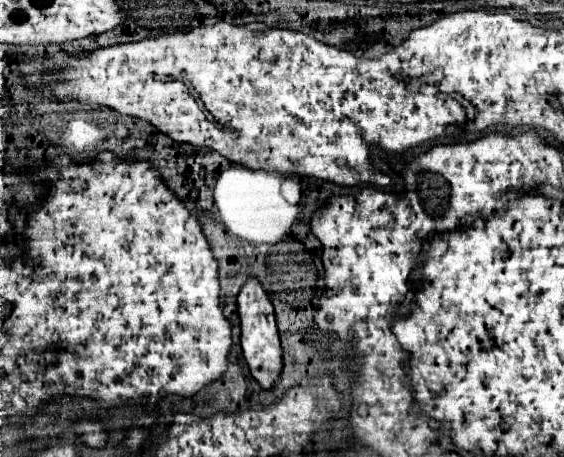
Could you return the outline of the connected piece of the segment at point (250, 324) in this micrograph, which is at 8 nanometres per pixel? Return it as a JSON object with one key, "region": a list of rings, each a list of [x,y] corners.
{"region":[[[250,276],[240,294],[238,294],[238,316],[240,316],[240,328],[242,328],[242,350],[244,358],[250,366],[252,376],[262,384],[262,388],[272,388],[274,380],[278,378],[282,370],[282,348],[280,348],[280,338],[276,330],[276,320],[274,320],[274,306],[254,276]]]}

